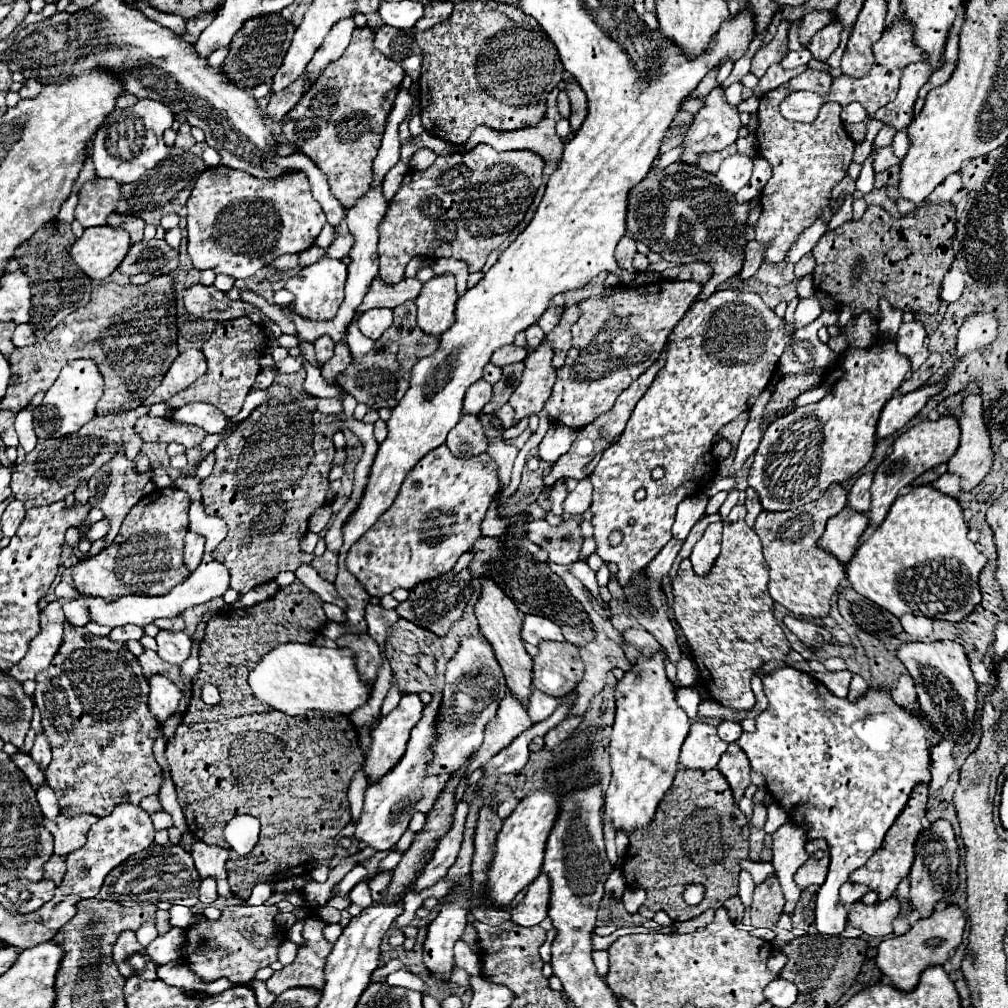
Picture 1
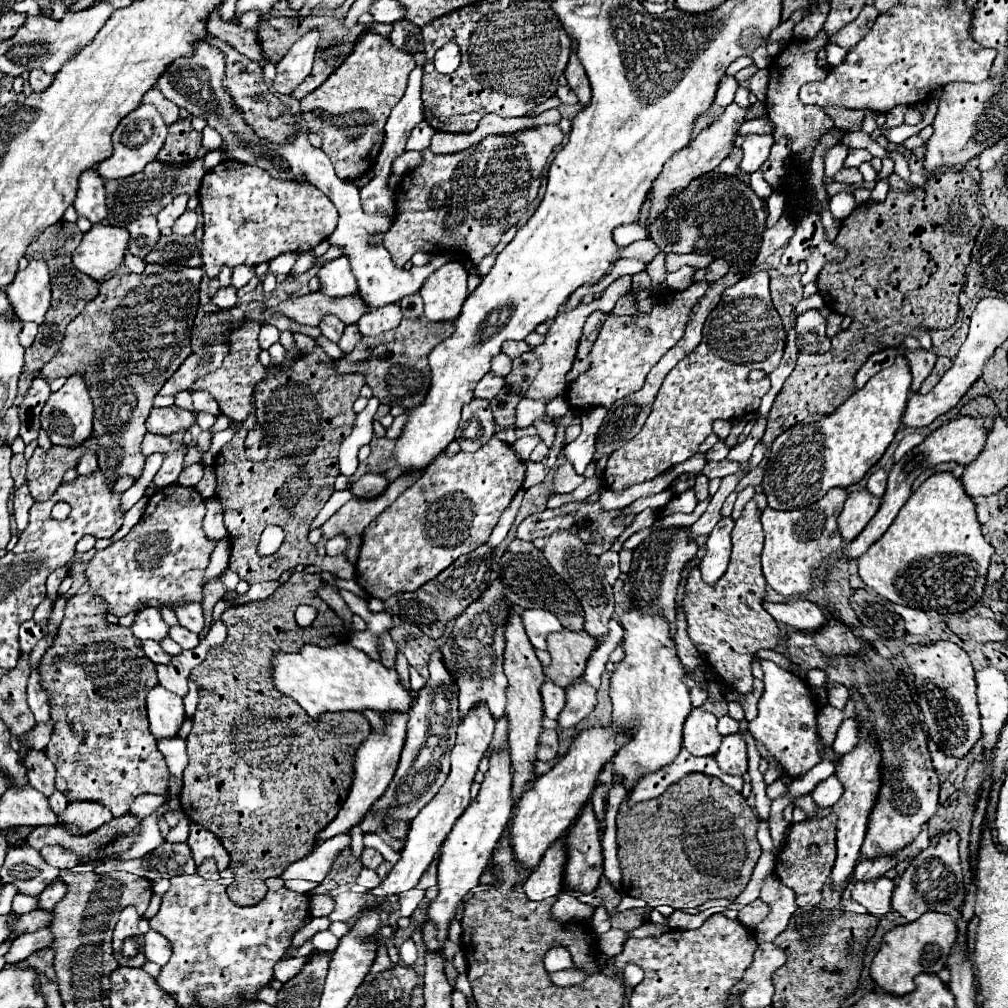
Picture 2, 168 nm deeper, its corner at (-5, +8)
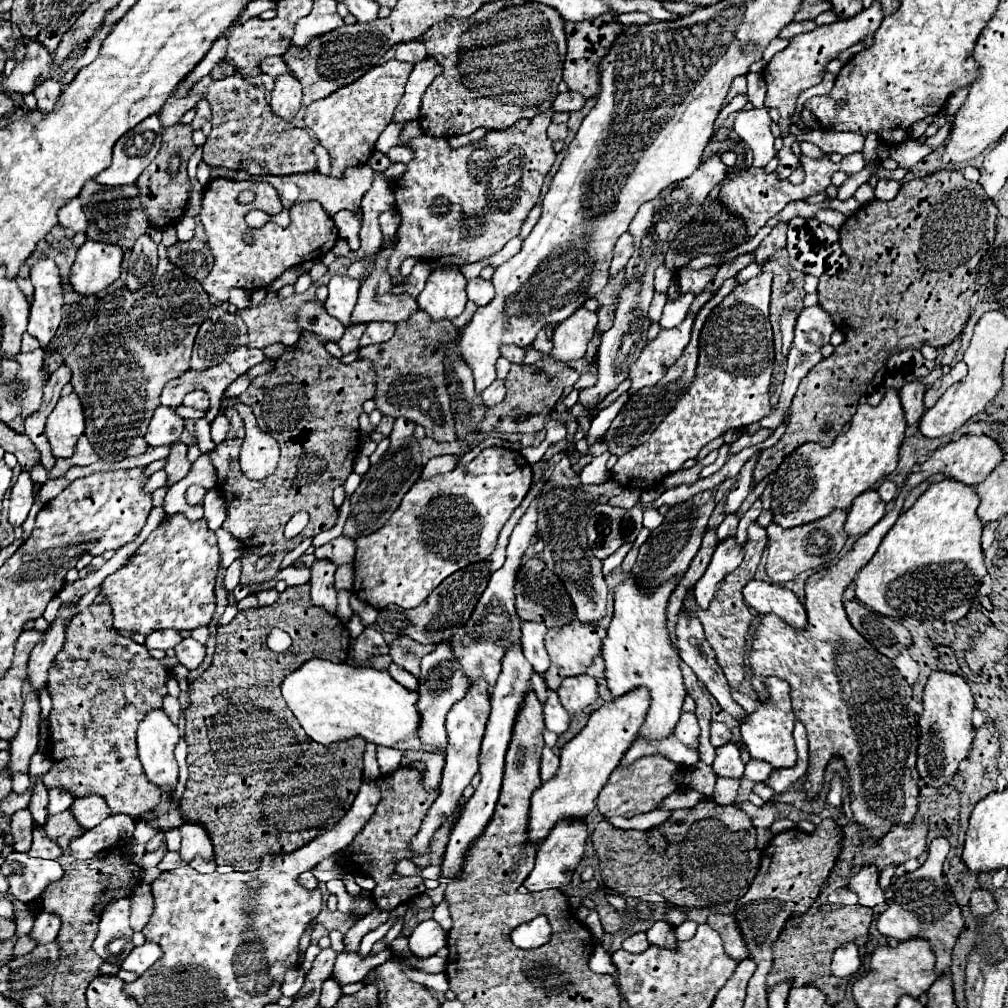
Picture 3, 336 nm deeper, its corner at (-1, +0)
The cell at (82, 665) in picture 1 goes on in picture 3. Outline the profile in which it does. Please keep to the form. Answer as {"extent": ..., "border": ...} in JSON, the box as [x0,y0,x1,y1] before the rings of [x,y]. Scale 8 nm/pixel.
{"extent":[44,604,178,818],"border":[[[90,604],[70,622],[66,630],[66,644],[56,654],[48,674],[48,694],[52,698],[50,712],[50,760],[52,768],[44,776],[46,788],[64,788],[72,796],[82,798],[98,794],[106,800],[112,814],[128,814],[138,818],[154,810],[160,802],[160,792],[154,784],[148,784],[142,764],[136,754],[136,728],[144,716],[162,704],[166,692],[166,682],[172,676],[172,668],[178,664],[176,658],[164,658],[162,662],[154,660],[148,654],[148,648],[136,644],[132,638],[124,638],[112,626],[112,608],[110,604]]]}

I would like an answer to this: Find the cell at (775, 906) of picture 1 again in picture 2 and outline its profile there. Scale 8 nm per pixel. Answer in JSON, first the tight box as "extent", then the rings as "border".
{"extent":[738,900,770,930],"border":[[[754,900],[754,902],[750,902],[748,906],[744,906],[738,914],[740,914],[740,922],[746,926],[746,928],[750,928],[750,930],[754,930],[756,926],[758,926],[758,922],[762,922],[768,914],[770,914],[770,904],[766,904],[764,900]]]}

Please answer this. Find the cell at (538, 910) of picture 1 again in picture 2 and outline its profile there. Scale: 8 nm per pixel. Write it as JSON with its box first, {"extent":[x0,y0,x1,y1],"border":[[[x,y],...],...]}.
{"extent":[522,838,566,902],"border":[[[562,838],[554,842],[542,856],[540,864],[530,872],[528,880],[522,884],[524,894],[532,902],[542,902],[560,894],[562,890],[562,870],[564,870],[564,856],[566,848]]]}

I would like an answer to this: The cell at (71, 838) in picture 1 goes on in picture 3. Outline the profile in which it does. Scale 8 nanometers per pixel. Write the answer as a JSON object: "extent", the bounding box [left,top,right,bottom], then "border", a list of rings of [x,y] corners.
{"extent":[72,796,110,830],"border":[[[84,796],[84,798],[76,798],[72,804],[72,812],[78,820],[78,824],[86,830],[94,828],[96,824],[100,824],[104,818],[110,816],[110,808],[106,804],[106,800],[102,796]]]}

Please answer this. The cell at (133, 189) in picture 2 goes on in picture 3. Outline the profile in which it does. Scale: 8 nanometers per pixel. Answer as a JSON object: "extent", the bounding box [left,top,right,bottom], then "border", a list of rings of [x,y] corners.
{"extent":[80,180,148,248],"border":[[[88,180],[80,192],[80,202],[84,204],[84,214],[88,216],[88,232],[86,236],[96,242],[116,244],[122,248],[132,248],[136,240],[148,230],[148,220],[144,208],[140,204],[136,186],[120,186],[108,188],[94,180]]]}

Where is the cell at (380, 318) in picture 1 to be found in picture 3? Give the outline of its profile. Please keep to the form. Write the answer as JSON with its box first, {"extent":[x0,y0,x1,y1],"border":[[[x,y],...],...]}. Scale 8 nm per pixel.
{"extent":[360,322,396,346],"border":[[[370,322],[362,340],[360,340],[360,346],[386,342],[394,336],[394,330],[396,330],[396,324],[392,324],[392,322]]]}

